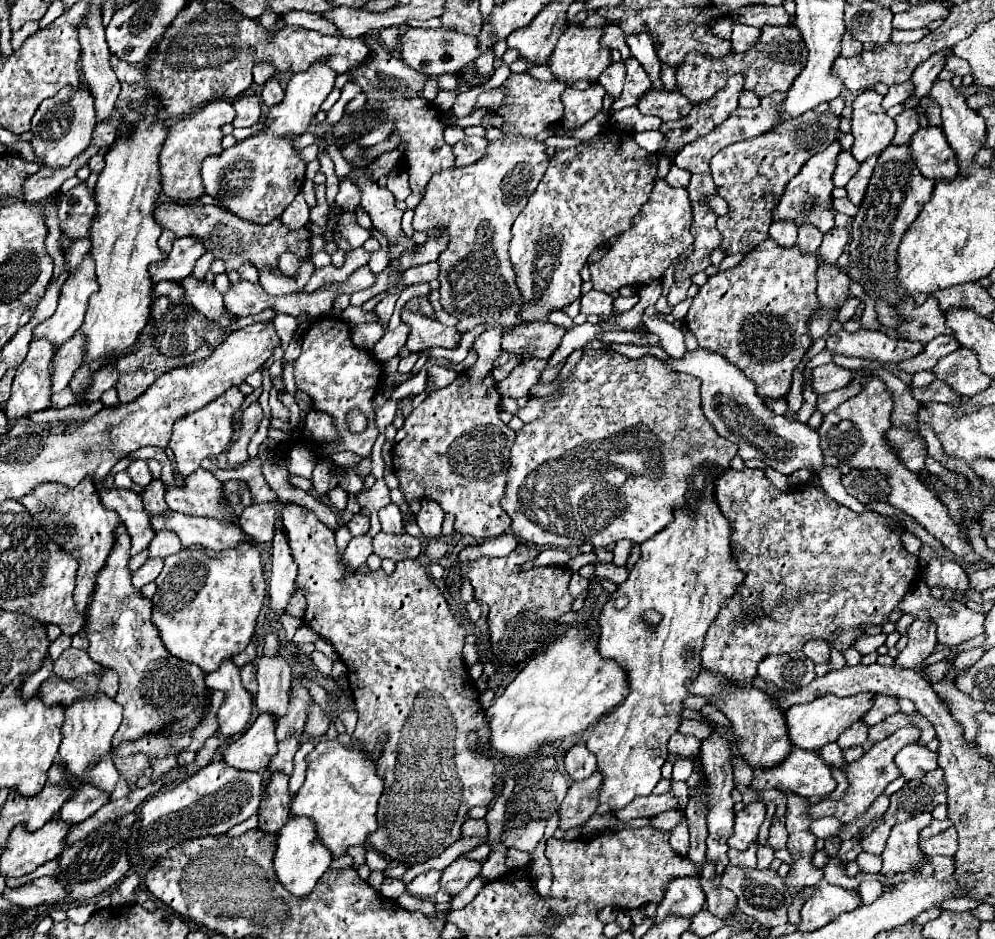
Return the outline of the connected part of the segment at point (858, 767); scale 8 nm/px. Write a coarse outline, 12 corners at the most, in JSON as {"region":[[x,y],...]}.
{"region":[[907,726],[845,764],[839,800],[821,800],[811,820],[853,822],[901,772],[893,762],[919,740]]}

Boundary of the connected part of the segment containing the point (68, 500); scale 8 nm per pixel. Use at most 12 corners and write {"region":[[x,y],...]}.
{"region":[[37,484],[17,500],[79,562],[75,604],[113,548],[119,516],[95,484]]}

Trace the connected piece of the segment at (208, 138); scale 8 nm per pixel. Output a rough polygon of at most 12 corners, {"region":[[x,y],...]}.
{"region":[[229,100],[177,120],[161,152],[163,192],[185,204],[205,194],[201,162],[223,152]]}

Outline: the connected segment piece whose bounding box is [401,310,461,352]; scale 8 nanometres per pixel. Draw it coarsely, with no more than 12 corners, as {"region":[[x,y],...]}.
{"region":[[403,310],[407,348],[457,348],[461,332]]}

